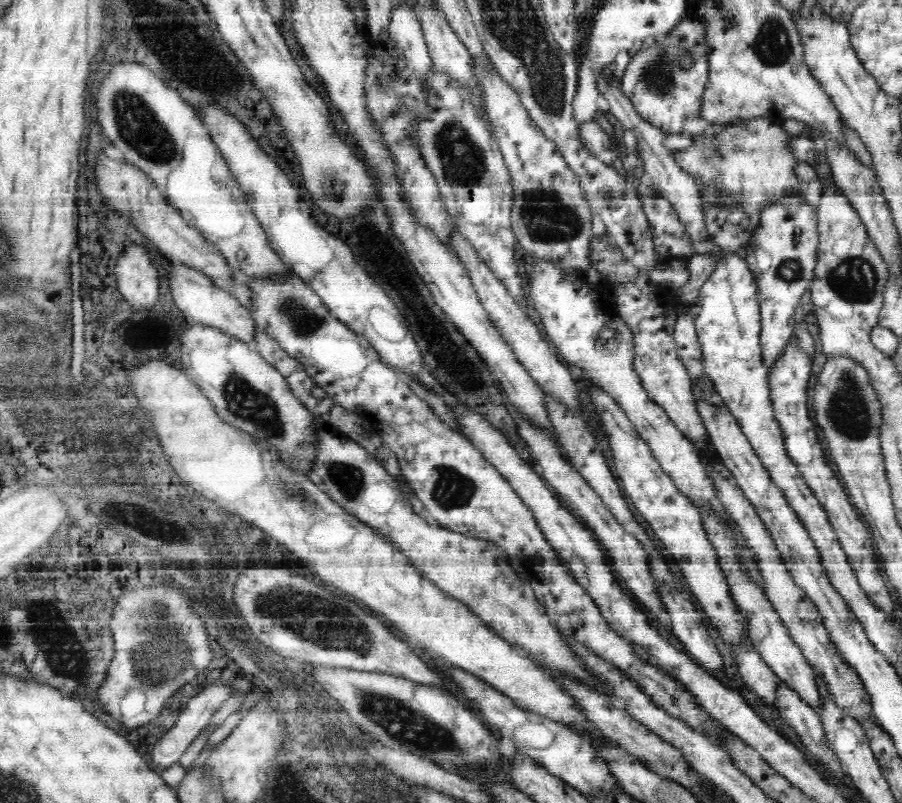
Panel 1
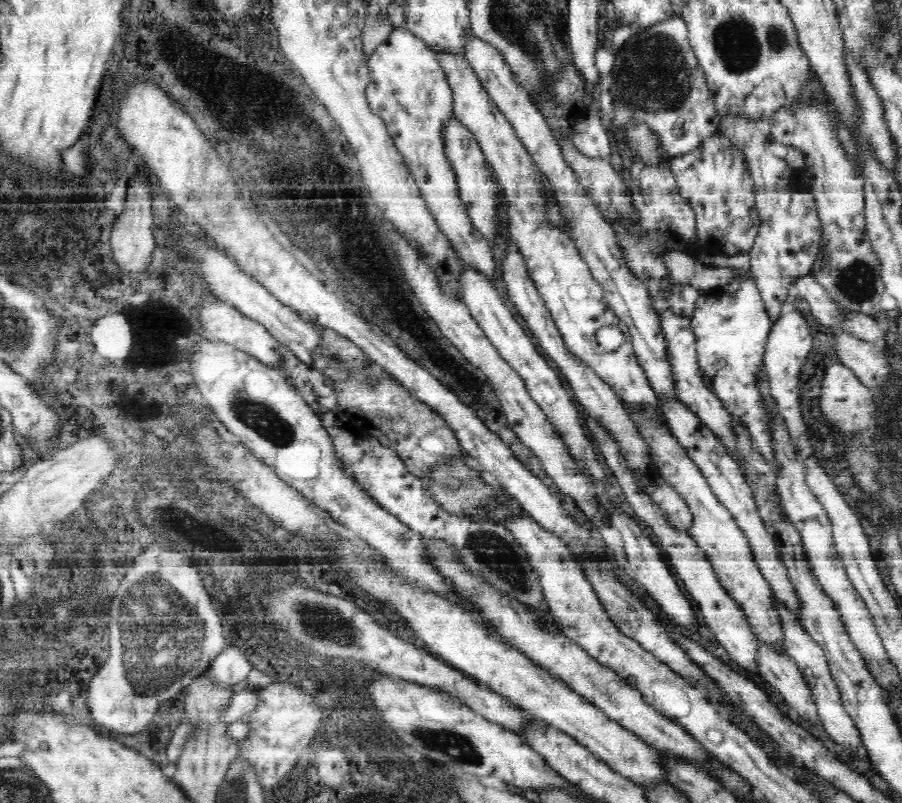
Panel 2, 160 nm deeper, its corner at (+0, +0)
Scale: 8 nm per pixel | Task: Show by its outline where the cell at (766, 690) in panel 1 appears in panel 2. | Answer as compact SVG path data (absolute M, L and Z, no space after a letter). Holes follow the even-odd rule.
M585 413L585 415L586 428L591 434L590 438L598 446L597 449L600 450L600 454L604 456L610 472L618 480L623 495L626 496L628 504L634 510L635 518L658 536L660 546L668 552L668 558L670 558L668 564L675 570L678 579L682 580L688 596L696 602L698 612L702 614L702 623L707 624L708 628L712 629L714 635L718 638L718 642L726 648L724 650L726 659L730 660L732 664L738 662L740 666L744 666L748 670L759 668L759 641L749 626L746 613L744 613L740 605L729 597L728 592L720 585L712 564L701 552L693 536L689 532L680 532L680 530L672 528L672 525L668 525L668 516L664 516L664 513L661 513L660 509L652 504L648 496L637 492L636 475L632 473L632 469L628 469L626 461L622 461L622 458L620 458L620 448L617 448L616 441L608 436L608 429L604 429L604 425L600 425L600 421L596 421L596 417L588 416L588 413Z

